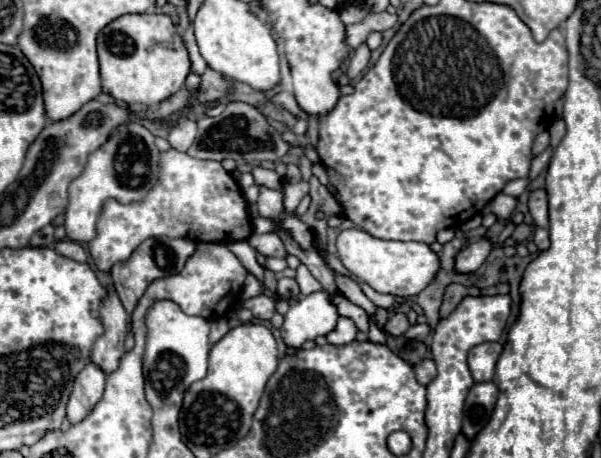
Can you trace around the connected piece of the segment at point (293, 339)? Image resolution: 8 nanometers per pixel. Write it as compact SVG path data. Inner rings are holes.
M325 290L313 292L289 306L281 326L281 338L287 346L299 348L305 340L315 340L317 336L331 332L337 324L337 318L339 312L331 302L331 294Z

